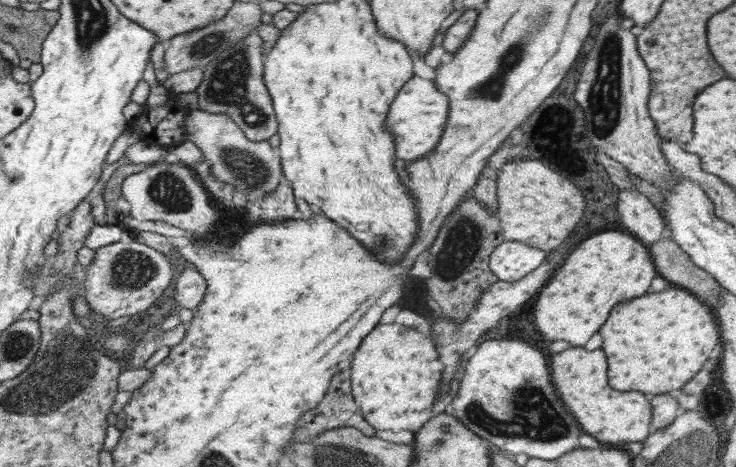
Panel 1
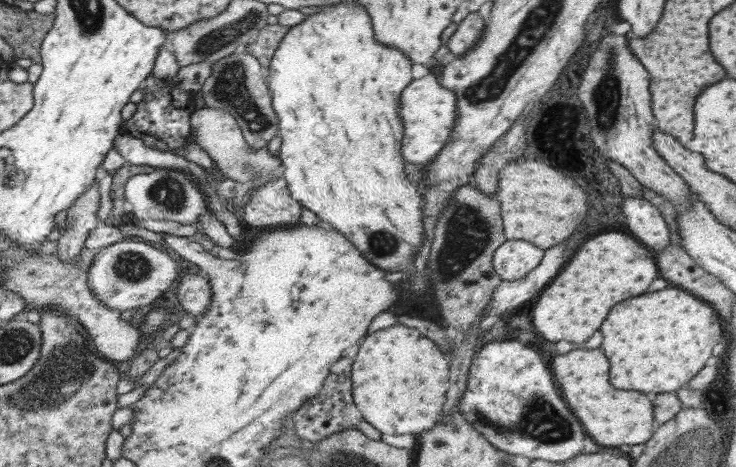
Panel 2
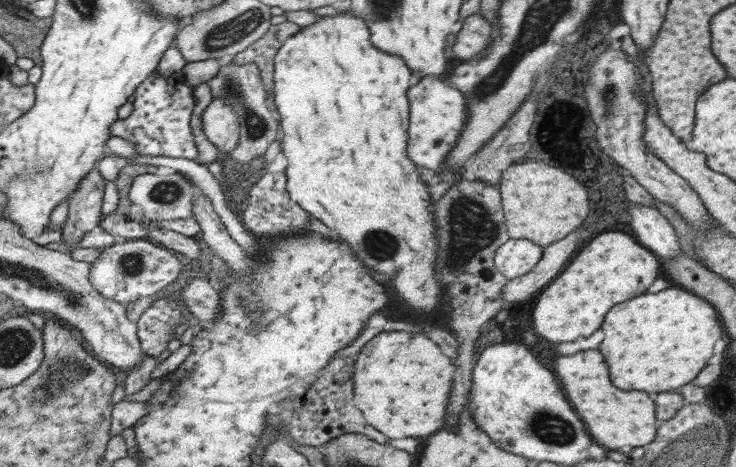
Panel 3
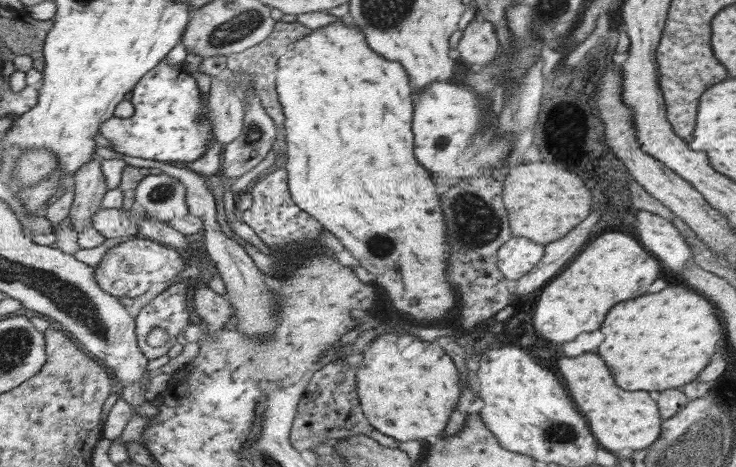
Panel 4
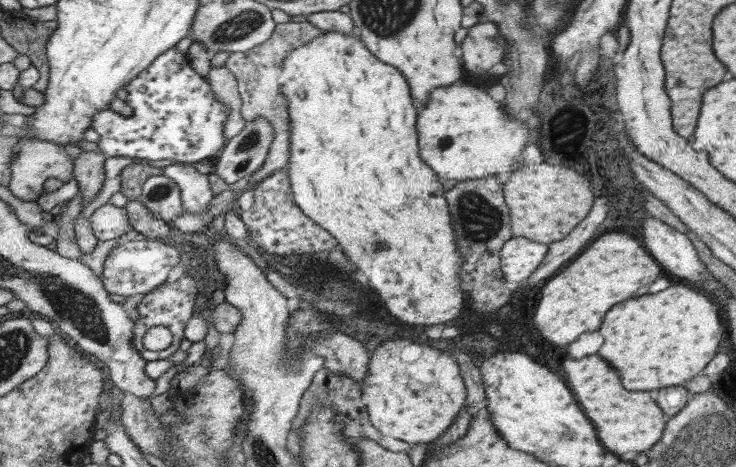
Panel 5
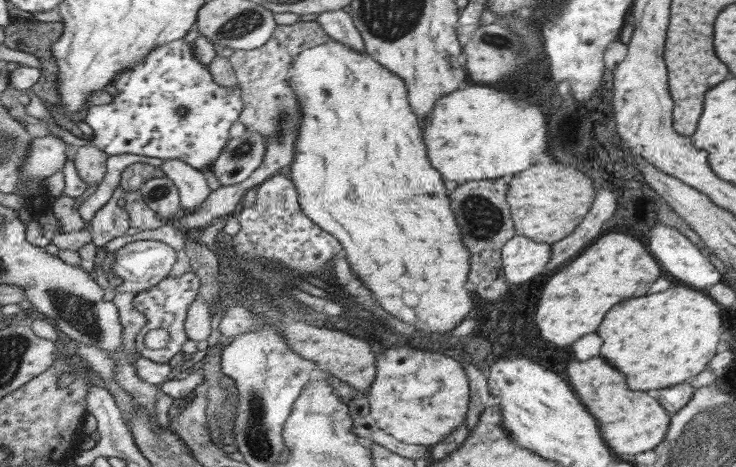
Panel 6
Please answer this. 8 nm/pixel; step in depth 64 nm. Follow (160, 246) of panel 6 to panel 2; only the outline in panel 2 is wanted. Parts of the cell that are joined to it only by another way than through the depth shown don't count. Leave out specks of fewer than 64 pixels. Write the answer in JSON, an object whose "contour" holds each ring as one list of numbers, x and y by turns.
{"contour":[[123,240,99,250,97,258,89,268,89,284,95,296,103,304,117,308,121,312,125,310,135,312,137,308,155,302,155,298,159,298,175,282,177,276,179,266,167,252,161,252,149,246,147,242,131,242,131,240]]}

